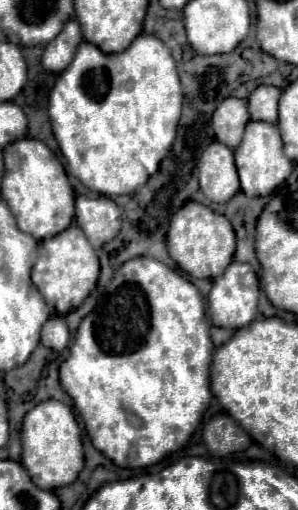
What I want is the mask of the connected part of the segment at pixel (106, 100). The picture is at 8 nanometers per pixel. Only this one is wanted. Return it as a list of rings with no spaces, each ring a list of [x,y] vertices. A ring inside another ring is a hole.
[[[140,33],[126,51],[114,55],[106,55],[92,43],[82,41],[74,61],[58,75],[50,91],[48,117],[60,151],[68,161],[70,173],[90,191],[114,197],[134,193],[148,181],[148,177],[154,175],[154,171],[158,171],[160,161],[168,155],[174,143],[182,103],[182,85],[168,45],[156,35]],[[74,147],[110,147],[110,151],[98,151],[98,155],[94,155],[94,151],[90,151],[90,155],[78,155]]]

